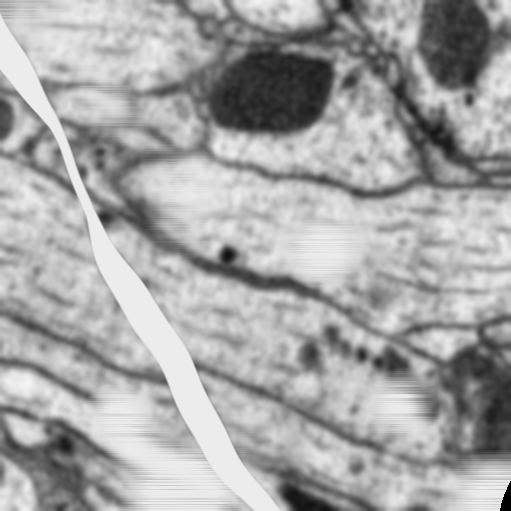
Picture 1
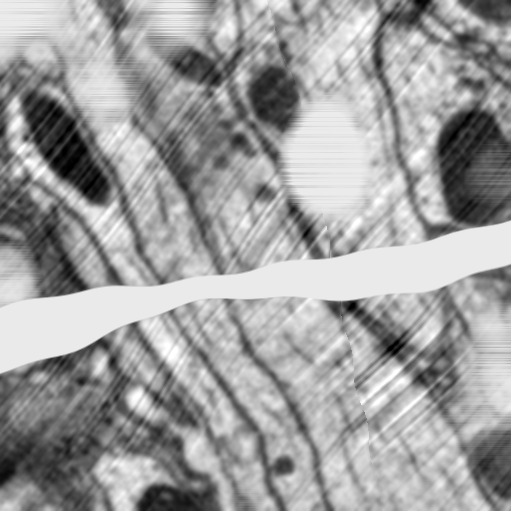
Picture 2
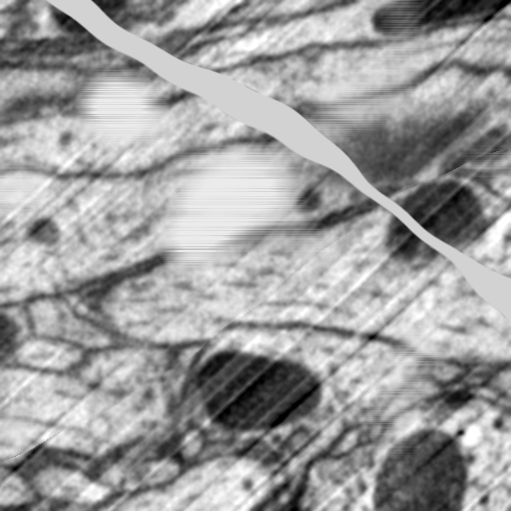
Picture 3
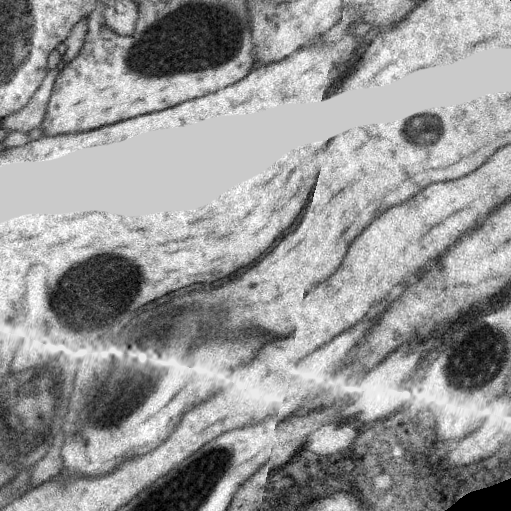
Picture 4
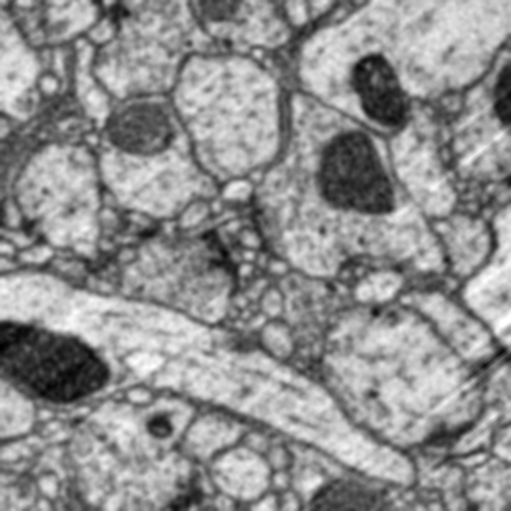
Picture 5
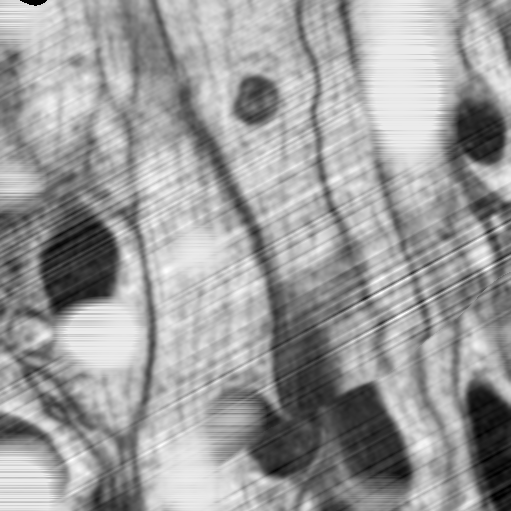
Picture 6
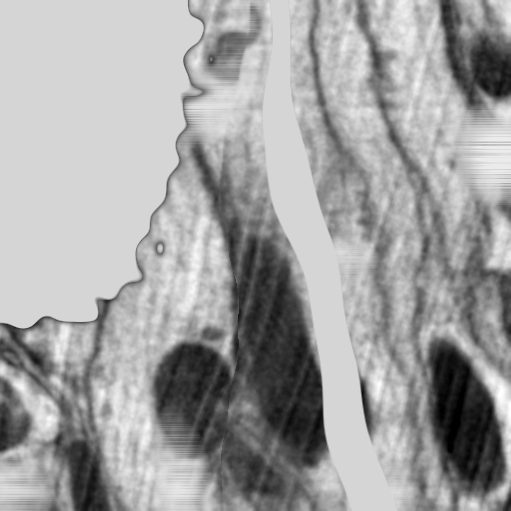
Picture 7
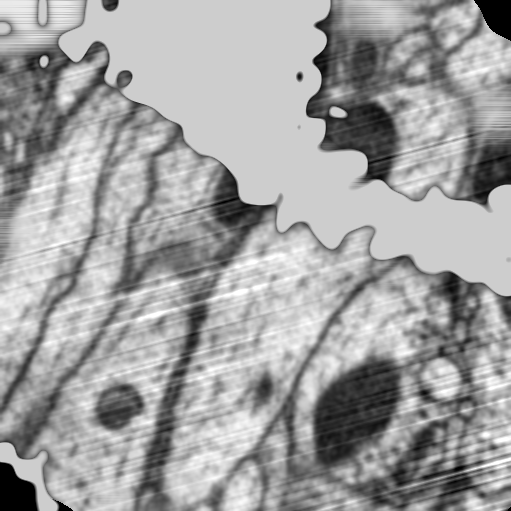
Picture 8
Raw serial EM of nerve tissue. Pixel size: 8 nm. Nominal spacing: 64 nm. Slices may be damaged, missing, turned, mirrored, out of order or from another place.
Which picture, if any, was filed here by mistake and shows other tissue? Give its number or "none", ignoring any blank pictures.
5

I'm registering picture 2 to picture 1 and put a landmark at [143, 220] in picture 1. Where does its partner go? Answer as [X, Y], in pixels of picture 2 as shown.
[375, 319]

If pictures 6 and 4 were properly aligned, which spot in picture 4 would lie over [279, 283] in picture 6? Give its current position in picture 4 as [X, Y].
[259, 271]

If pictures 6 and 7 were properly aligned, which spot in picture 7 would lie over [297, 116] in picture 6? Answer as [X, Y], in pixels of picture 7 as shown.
[296, 39]

